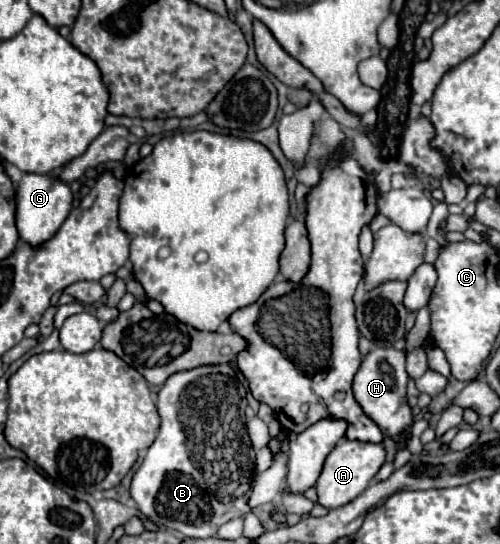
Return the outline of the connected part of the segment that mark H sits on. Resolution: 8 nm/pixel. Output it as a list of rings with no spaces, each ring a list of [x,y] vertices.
[[[395,348],[371,350],[363,358],[361,368],[353,378],[353,394],[355,400],[361,404],[363,412],[383,430],[387,438],[393,438],[397,442],[397,454],[393,460],[395,468],[405,466],[411,458],[411,452],[407,450],[405,444],[407,432],[413,424],[413,412],[411,406],[407,404],[407,382],[409,382],[409,374],[405,370],[405,350],[395,350]]]

